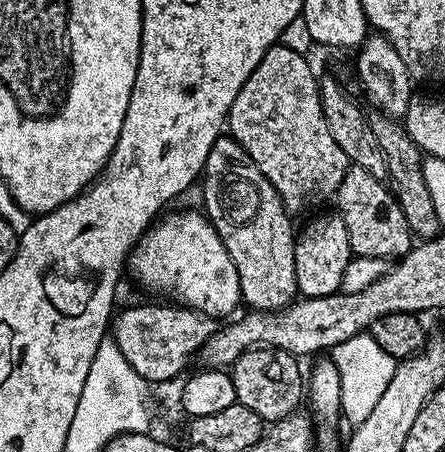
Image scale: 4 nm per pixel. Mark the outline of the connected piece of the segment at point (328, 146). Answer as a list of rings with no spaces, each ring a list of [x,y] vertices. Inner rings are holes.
[[[281,43],[272,46],[265,58],[257,62],[257,70],[249,74],[245,86],[241,86],[241,94],[237,94],[229,117],[230,135],[239,141],[251,161],[263,171],[263,176],[275,187],[291,214],[309,207],[322,196],[334,197],[343,173],[349,167],[341,146],[333,142],[331,127],[327,124],[327,115],[323,113],[323,103],[319,97],[319,80],[309,60],[306,55],[289,50]]]

